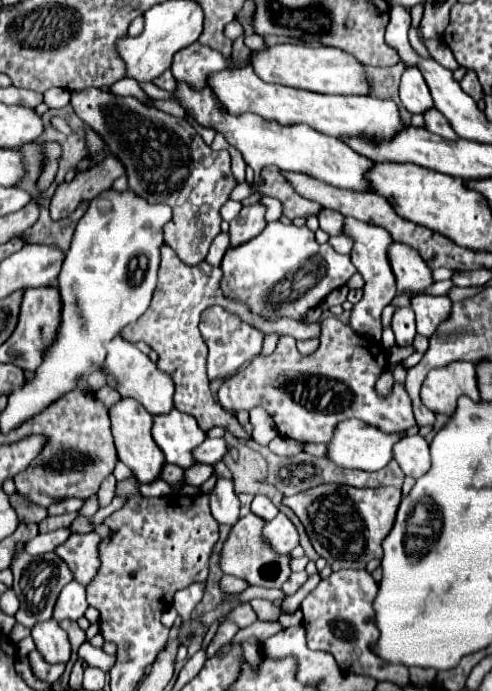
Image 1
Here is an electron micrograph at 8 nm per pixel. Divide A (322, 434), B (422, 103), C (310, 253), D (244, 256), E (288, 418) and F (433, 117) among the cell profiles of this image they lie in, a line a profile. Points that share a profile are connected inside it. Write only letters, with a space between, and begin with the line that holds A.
A E
B
C D
F

